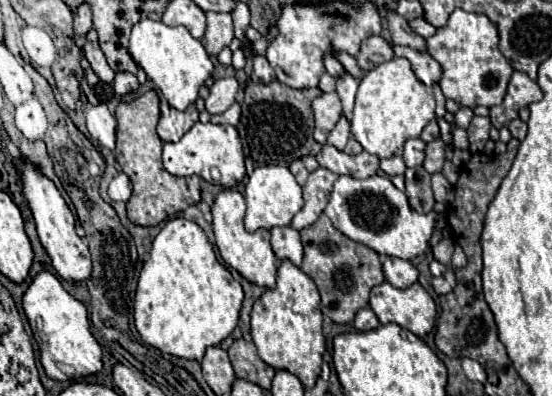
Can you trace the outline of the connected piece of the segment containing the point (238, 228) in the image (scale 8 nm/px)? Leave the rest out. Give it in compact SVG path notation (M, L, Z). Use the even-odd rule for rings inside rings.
M223 189L217 193L213 207L213 233L215 233L215 243L217 249L227 265L237 269L245 279L259 287L269 287L275 285L275 275L277 275L277 257L271 249L269 243L269 231L267 229L257 229L255 233L249 233L243 227L243 215L245 215L245 197L237 189Z

